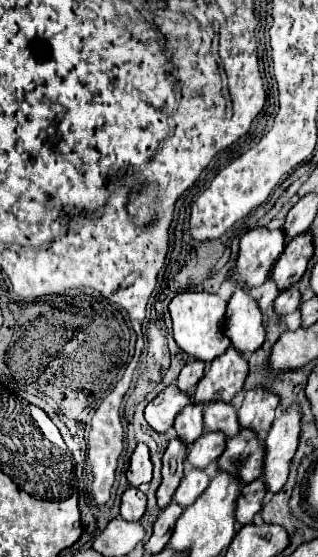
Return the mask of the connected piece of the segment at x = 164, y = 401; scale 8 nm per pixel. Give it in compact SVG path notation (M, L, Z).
M168 385L146 405L144 419L154 431L166 433L174 425L174 419L180 413L180 409L184 409L184 405L188 403L190 403L188 393L180 391L176 385Z

